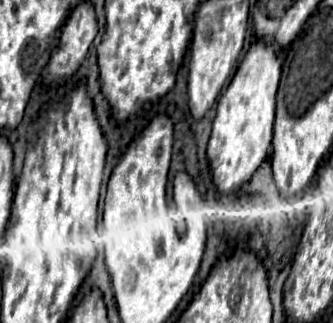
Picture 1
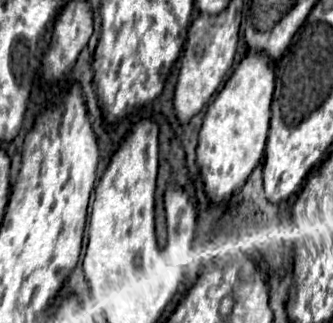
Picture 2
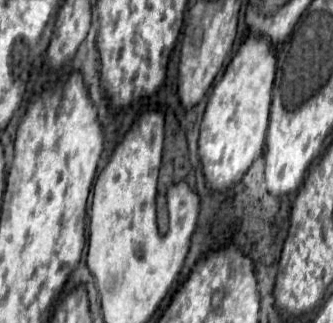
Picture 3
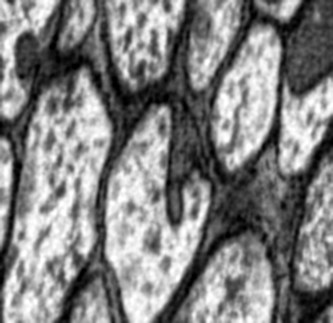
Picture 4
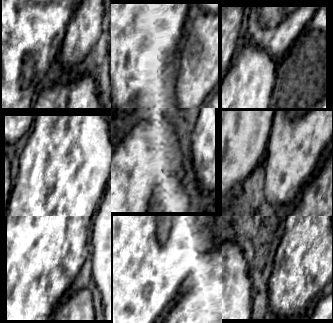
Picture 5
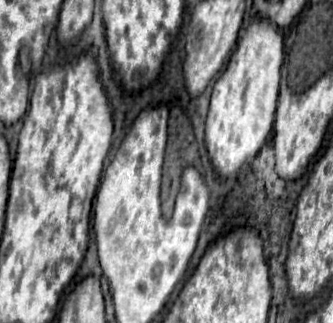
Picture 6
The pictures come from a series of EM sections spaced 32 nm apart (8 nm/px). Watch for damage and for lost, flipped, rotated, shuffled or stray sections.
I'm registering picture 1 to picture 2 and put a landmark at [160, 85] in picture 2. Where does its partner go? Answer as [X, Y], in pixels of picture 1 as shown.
[171, 76]

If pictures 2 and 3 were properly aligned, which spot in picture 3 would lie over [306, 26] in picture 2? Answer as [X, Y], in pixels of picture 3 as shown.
[309, 16]

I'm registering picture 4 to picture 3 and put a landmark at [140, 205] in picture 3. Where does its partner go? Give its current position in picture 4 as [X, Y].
[154, 196]

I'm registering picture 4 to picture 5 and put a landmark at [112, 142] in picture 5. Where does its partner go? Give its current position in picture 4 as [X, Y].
[125, 122]

